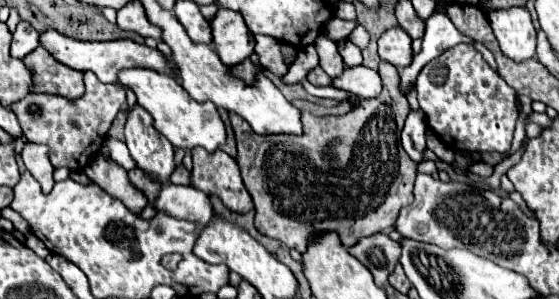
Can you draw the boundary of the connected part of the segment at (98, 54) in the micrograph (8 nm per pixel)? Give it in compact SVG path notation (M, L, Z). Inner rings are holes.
M46 29L44 33L40 33L40 45L56 57L56 61L60 61L66 67L72 67L76 71L92 71L102 83L116 83L118 81L118 71L122 69L130 69L130 67L148 67L160 73L176 73L174 67L170 67L162 53L156 49L150 49L146 45L138 45L132 39L118 39L118 41L78 41L72 37L66 37L54 29Z

